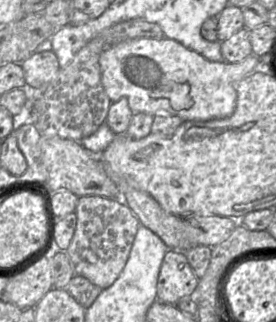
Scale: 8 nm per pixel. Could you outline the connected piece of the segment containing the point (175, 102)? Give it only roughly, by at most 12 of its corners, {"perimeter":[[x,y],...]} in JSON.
{"perimeter":[[166,37],[99,57],[134,115],[230,117],[253,54],[212,62]]}

